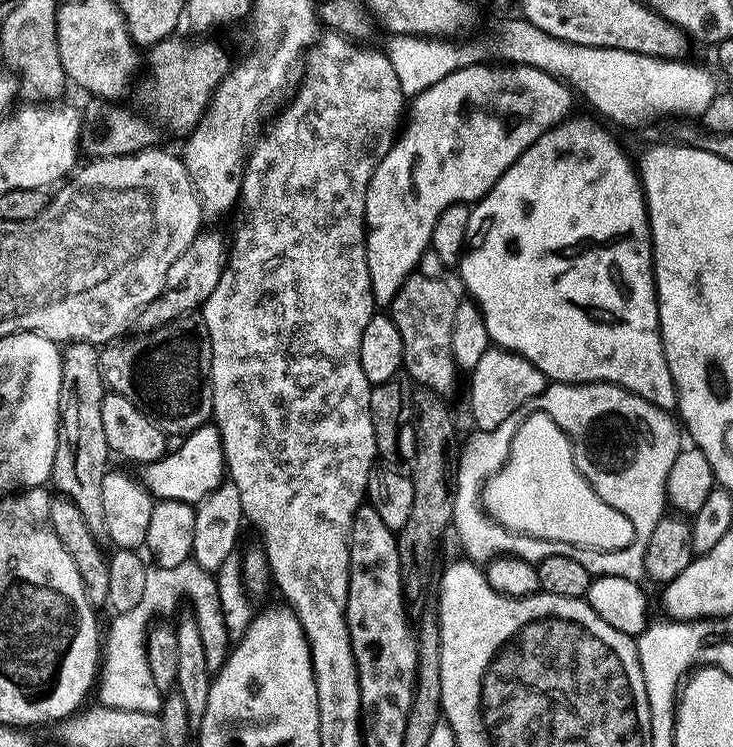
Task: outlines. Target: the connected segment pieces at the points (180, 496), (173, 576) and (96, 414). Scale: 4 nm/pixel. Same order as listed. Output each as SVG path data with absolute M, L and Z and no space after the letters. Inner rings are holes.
M213 423L187 433L180 447L173 449L171 454L145 465L140 473L141 483L155 499L176 500L195 504L212 493L223 483L226 476L224 463L224 447L221 444L221 434Z
M195 562L174 566L173 569L149 567L146 590L142 593L138 606L134 606L134 610L129 612L116 612L108 624L108 630L106 626L106 635L102 640L103 660L98 669L98 692L100 688L100 696L104 699L101 701L126 702L127 708L135 712L159 713L162 689L154 682L154 674L150 674L146 641L153 623L152 616L164 616L167 612L174 611L180 596L189 596L197 613L216 614L220 611L216 577L205 568L200 568Z
M87 340L75 341L62 352L62 390L60 391L60 425L58 426L58 446L54 450L54 466L52 467L51 487L57 488L59 495L74 502L82 518L86 518L86 526L90 526L90 534L94 534L97 542L104 546L109 543L106 530L106 513L102 506L102 478L110 470L110 453L106 434L102 431L102 402L106 395L104 379L100 373L100 353L97 345Z

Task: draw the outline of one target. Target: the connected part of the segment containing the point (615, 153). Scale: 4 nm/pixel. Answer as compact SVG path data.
M569 118L562 124L543 132L527 150L498 178L498 182L472 208L468 223L468 239L458 265L460 280L469 292L471 303L484 315L488 339L495 347L517 352L526 358L549 381L557 384L617 384L665 410L676 408L676 387L666 362L660 341L660 323L656 305L656 283L652 273L652 235L648 225L648 211L644 201L644 188L635 163L628 161L620 144L604 128L592 120Z

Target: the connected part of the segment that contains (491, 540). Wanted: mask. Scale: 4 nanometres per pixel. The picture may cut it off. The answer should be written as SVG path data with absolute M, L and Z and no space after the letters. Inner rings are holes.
M520 412L510 414L494 430L473 431L473 436L464 444L464 453L460 456L460 465L454 468L454 487L452 488L451 531L456 531L460 539L460 548L467 559L477 565L487 565L497 556L513 556L537 565L542 558L550 558L562 551L561 545L554 540L543 540L537 536L524 536L521 532L512 532L498 524L484 508L484 483L490 479L506 462L514 434L518 430L522 416Z

